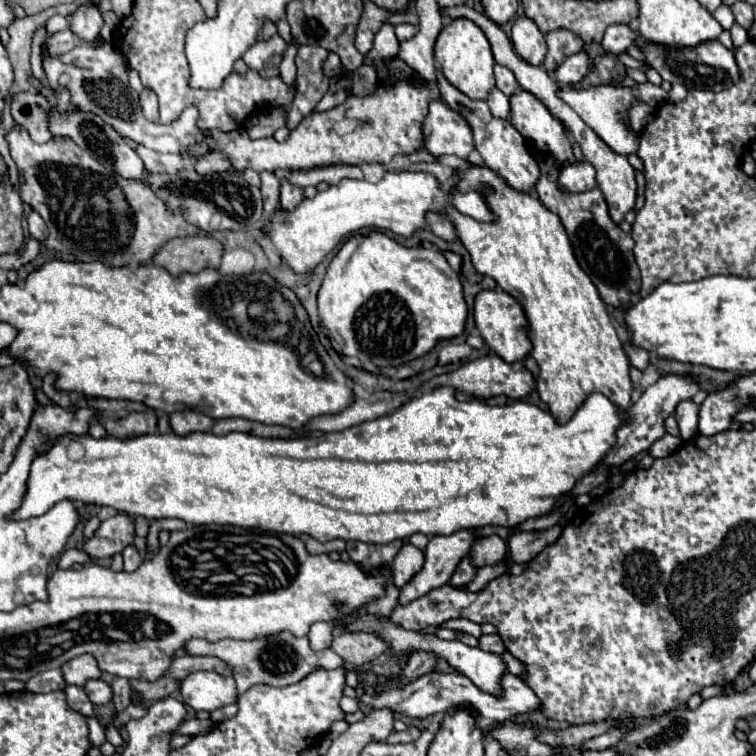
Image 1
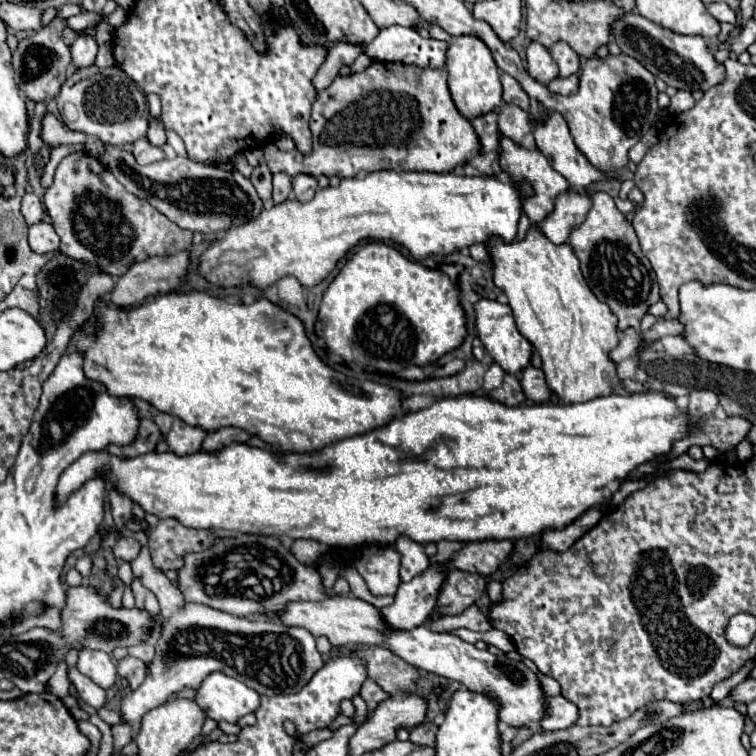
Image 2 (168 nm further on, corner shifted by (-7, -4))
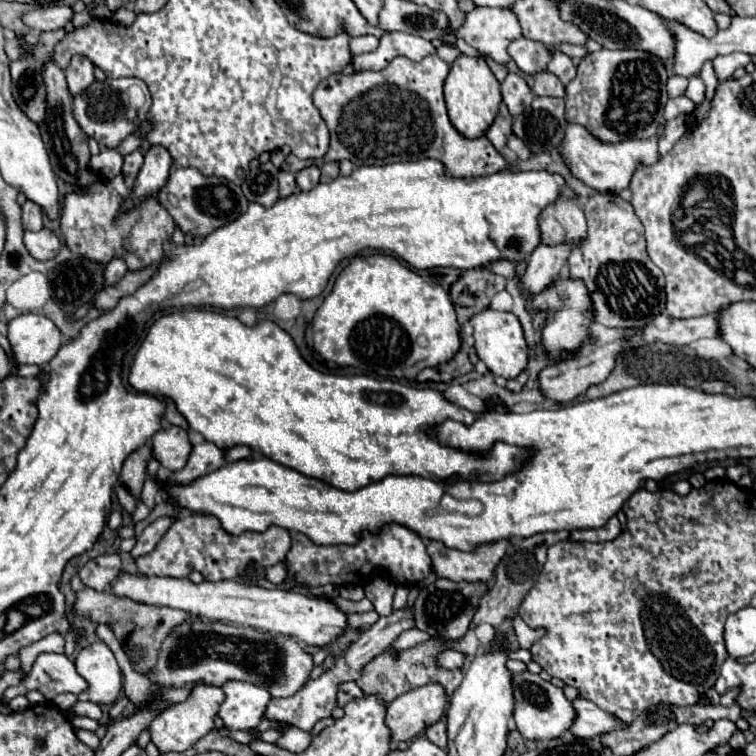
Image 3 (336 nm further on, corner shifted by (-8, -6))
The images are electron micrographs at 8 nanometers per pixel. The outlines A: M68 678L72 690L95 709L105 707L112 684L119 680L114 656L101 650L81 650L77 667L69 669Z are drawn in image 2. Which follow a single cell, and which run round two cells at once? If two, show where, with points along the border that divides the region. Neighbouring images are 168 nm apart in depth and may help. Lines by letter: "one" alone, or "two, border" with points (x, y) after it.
A: two, border (76, 669), (95, 683), (109, 690)

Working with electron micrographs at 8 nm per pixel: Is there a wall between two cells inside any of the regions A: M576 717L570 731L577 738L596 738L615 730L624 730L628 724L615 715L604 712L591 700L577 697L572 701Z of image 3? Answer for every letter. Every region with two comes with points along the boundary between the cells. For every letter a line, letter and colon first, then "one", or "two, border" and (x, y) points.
A: one

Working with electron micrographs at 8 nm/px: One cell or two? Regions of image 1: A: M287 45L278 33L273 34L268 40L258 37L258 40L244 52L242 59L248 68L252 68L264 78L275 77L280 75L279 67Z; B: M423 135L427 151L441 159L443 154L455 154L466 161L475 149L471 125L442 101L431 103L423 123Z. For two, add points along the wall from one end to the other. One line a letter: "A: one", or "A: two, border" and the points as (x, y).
A: one
B: one

